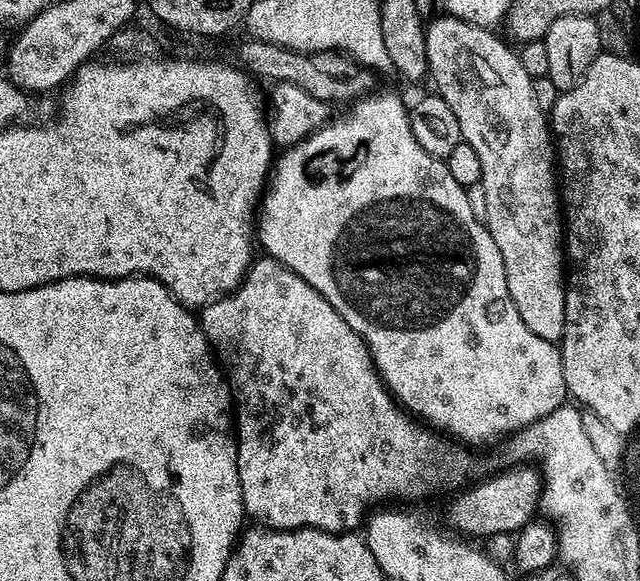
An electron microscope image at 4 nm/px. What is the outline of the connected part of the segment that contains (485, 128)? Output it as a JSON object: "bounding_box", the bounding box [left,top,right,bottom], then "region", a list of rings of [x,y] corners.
{"bounding_box":[424,17,566,343],"region":[[[439,17],[433,22],[431,19],[424,27],[430,82],[436,85],[433,86],[435,93],[446,100],[454,116],[458,116],[462,141],[478,152],[482,164],[479,189],[486,196],[486,225],[490,236],[494,236],[494,244],[498,244],[498,252],[502,252],[510,300],[514,300],[514,308],[518,308],[523,323],[534,336],[559,343],[566,324],[566,250],[562,199],[558,193],[558,163],[549,119],[545,111],[534,104],[533,78],[526,76],[519,53],[503,37],[500,39],[489,27],[475,26],[461,18]]]}

